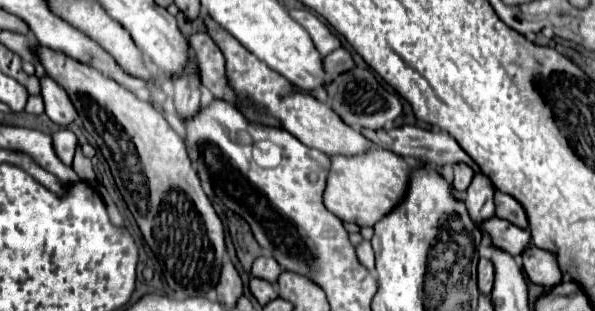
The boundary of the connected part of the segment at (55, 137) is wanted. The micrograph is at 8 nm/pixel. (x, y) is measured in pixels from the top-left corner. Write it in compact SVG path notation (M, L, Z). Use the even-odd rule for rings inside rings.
M58 130L52 134L52 144L60 156L60 160L64 160L68 166L72 166L72 158L74 158L74 150L76 150L76 136L70 130Z

